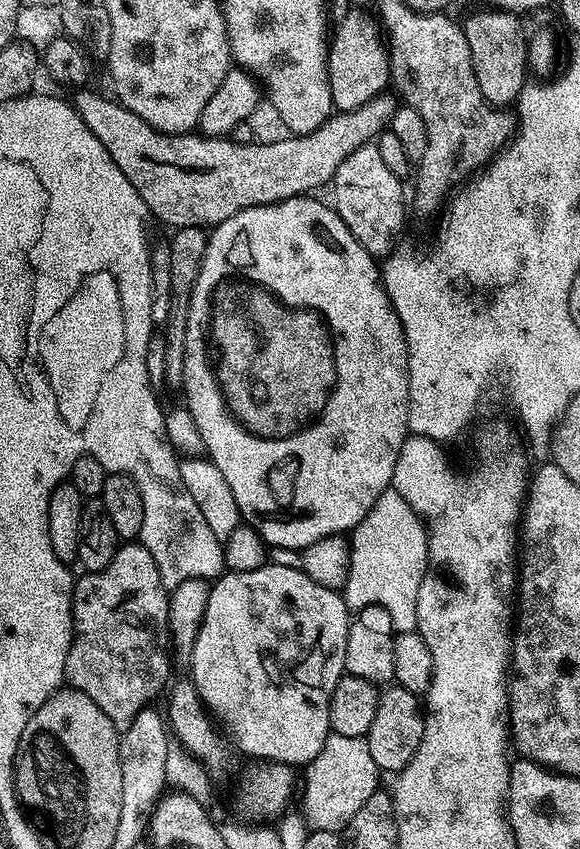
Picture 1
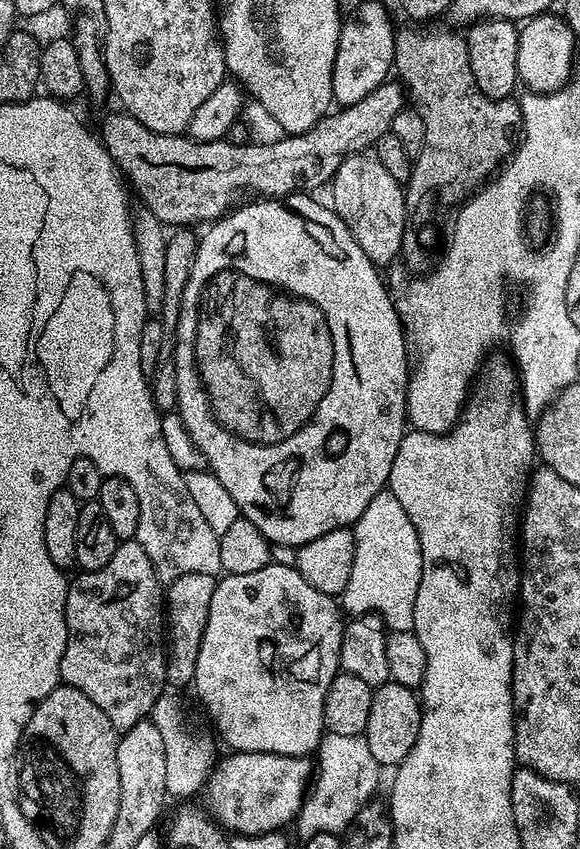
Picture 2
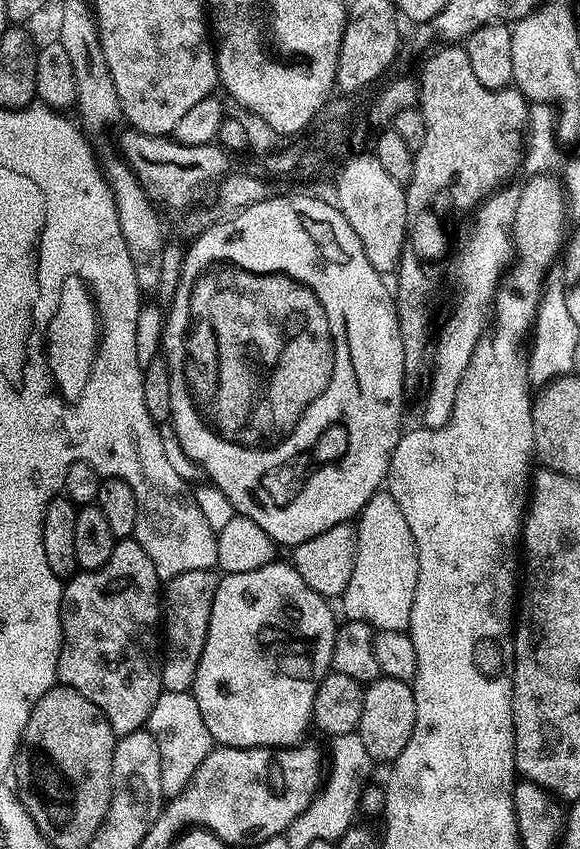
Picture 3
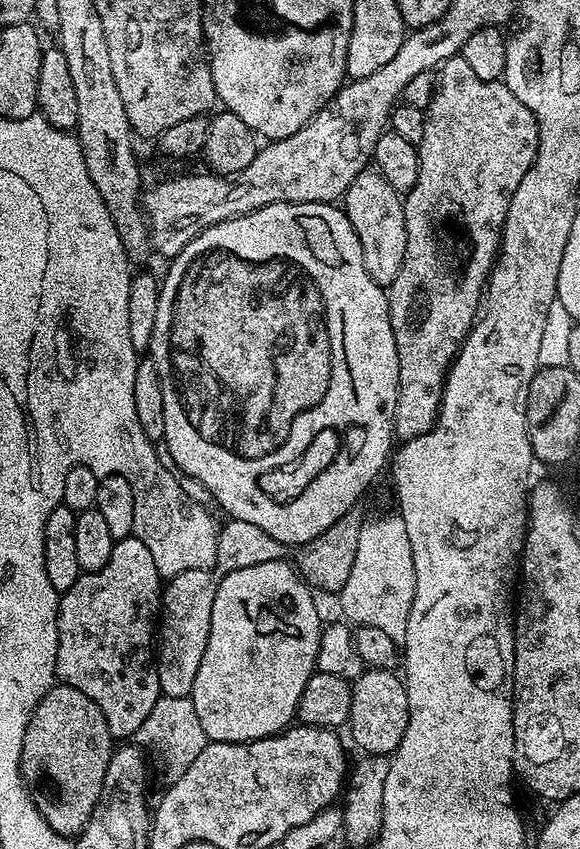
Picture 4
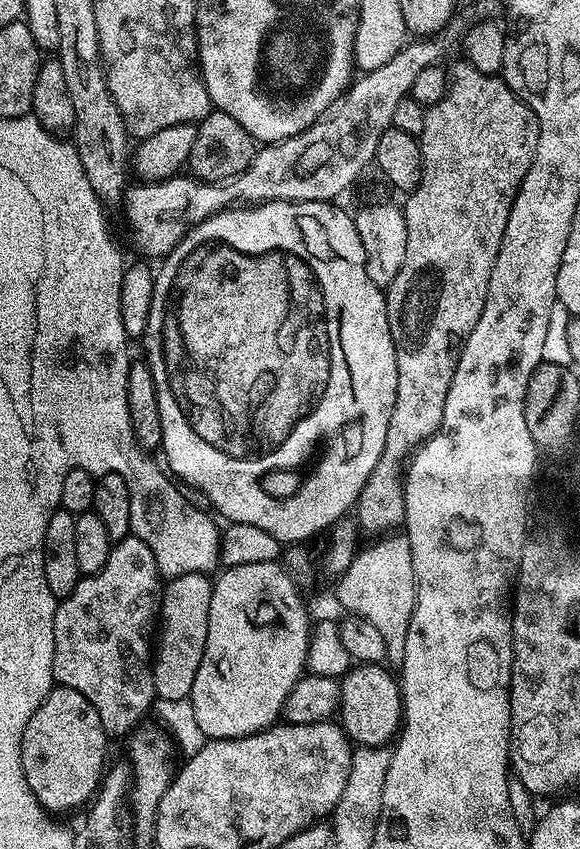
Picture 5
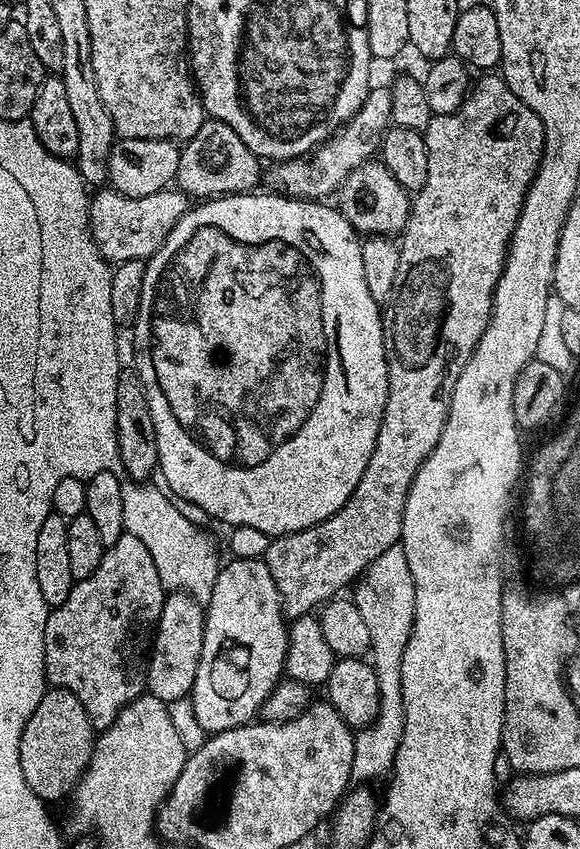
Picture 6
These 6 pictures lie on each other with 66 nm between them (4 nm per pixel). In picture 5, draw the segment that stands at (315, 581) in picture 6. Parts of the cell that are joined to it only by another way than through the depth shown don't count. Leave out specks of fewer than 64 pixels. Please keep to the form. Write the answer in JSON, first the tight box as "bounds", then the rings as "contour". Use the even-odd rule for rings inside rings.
{"bounds":[354,340,456,534],"contour":[[[428,340],[420,352],[416,352],[412,356],[402,356],[402,360],[396,360],[398,366],[402,366],[398,370],[402,370],[402,372],[398,372],[398,394],[394,398],[394,410],[390,414],[390,426],[386,430],[386,446],[382,450],[382,458],[378,462],[378,466],[374,466],[370,478],[366,478],[366,486],[362,486],[362,494],[356,499],[354,519],[359,525],[361,533],[382,532],[378,534],[388,534],[403,525],[406,461],[420,445],[426,443],[440,429],[440,423],[446,410],[446,394],[450,394],[450,382],[454,378],[454,374],[450,374],[450,368],[456,368],[456,366],[450,366],[450,364],[456,364],[452,361],[452,356],[450,354],[446,356],[446,352],[450,352],[450,346],[452,346],[450,342],[436,344],[436,340]]]}

